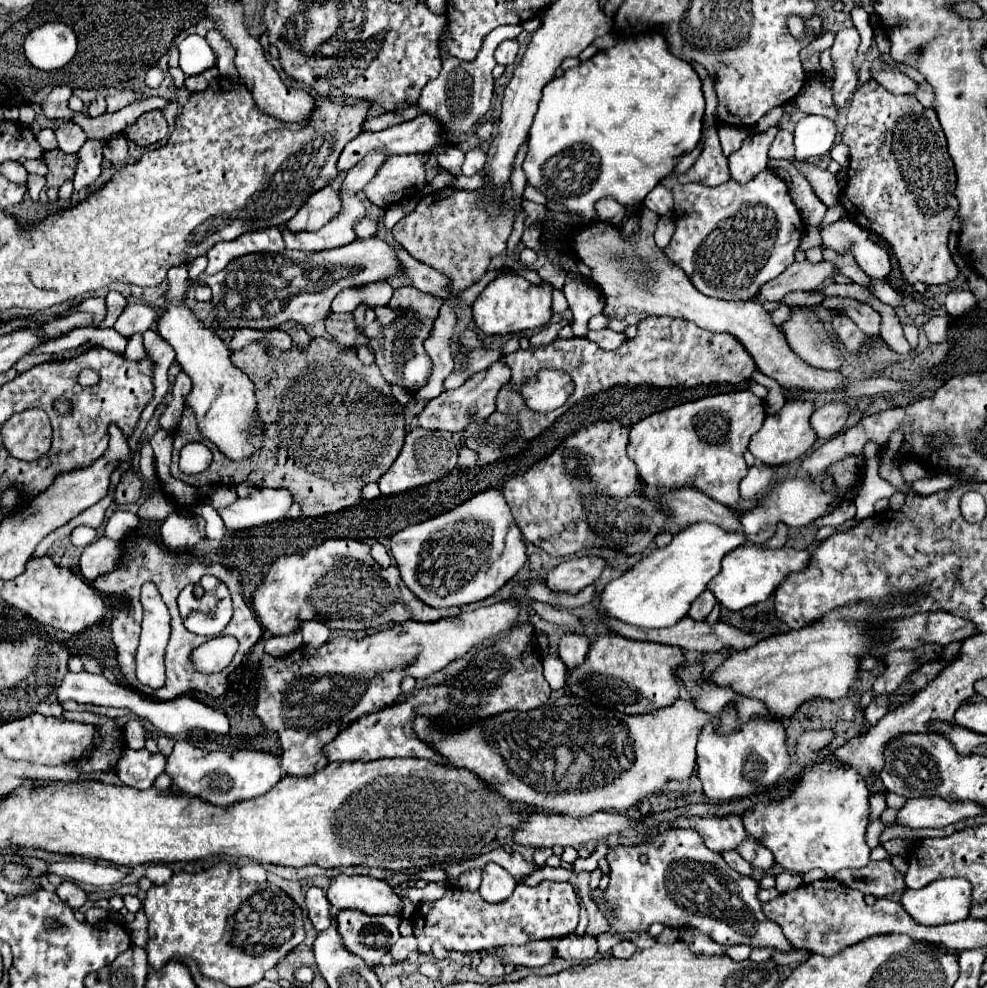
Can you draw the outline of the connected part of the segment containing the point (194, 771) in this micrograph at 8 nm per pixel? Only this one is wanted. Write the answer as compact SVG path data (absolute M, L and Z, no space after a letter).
M187 741L175 743L173 753L167 757L165 773L173 781L169 787L171 791L199 797L211 805L223 805L223 807L265 795L283 777L281 763L271 753L261 753L253 749L239 749L233 753L205 751L189 745Z

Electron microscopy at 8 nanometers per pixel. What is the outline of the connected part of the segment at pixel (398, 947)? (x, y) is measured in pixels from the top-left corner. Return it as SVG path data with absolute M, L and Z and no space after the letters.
M401 937L391 949L391 957L393 957L393 963L403 963L409 959L409 955L417 951L417 943L415 943L415 937Z

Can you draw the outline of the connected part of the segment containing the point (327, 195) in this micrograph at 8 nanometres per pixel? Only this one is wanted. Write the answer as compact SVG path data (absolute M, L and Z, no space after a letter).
M331 183L321 191L317 191L315 195L311 195L307 203L297 211L297 215L291 217L287 223L283 223L283 227L287 231L297 231L297 233L319 231L325 223L329 223L335 217L335 213L339 213L341 199L339 195L335 195L335 191L337 183Z

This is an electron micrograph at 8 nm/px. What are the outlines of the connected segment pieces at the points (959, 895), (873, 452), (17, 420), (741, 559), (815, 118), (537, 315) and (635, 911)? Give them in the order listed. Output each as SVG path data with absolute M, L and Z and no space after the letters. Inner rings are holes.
M937 879L923 889L903 891L899 903L921 925L957 923L969 917L971 883L967 879Z
M873 442L865 446L867 471L858 496L855 498L856 519L861 521L872 515L872 506L882 498L889 499L898 490L878 474L878 445Z
M27 409L11 415L1 429L3 445L11 455L23 461L39 459L51 447L51 425L41 409Z
M743 545L743 547L729 551L723 557L721 571L709 581L707 589L717 597L717 601L721 605L725 605L731 611L739 611L753 603L765 601L787 573L807 569L809 559L811 559L811 555L807 551L795 551L795 549L787 549L787 547L775 549L775 551L763 551L753 545Z
M805 115L795 125L794 159L803 161L809 157L825 155L835 141L835 125L823 115Z
M515 271L499 275L495 281L491 281L483 293L473 303L473 319L475 325L485 335L503 335L503 333L517 333L525 329L543 327L551 321L551 293L553 285L547 281L541 281L539 285L529 283L525 277L521 277Z
M671 829L663 847L611 847L607 861L611 865L609 887L595 889L593 901L611 907L607 921L617 933L645 933L649 925L661 923L673 929L699 929L717 943L791 949L779 925L763 915L761 901L757 899L759 883L755 879L743 879L743 875L727 867L719 853L705 847L697 831ZM641 855L647 857L647 863L641 863Z

